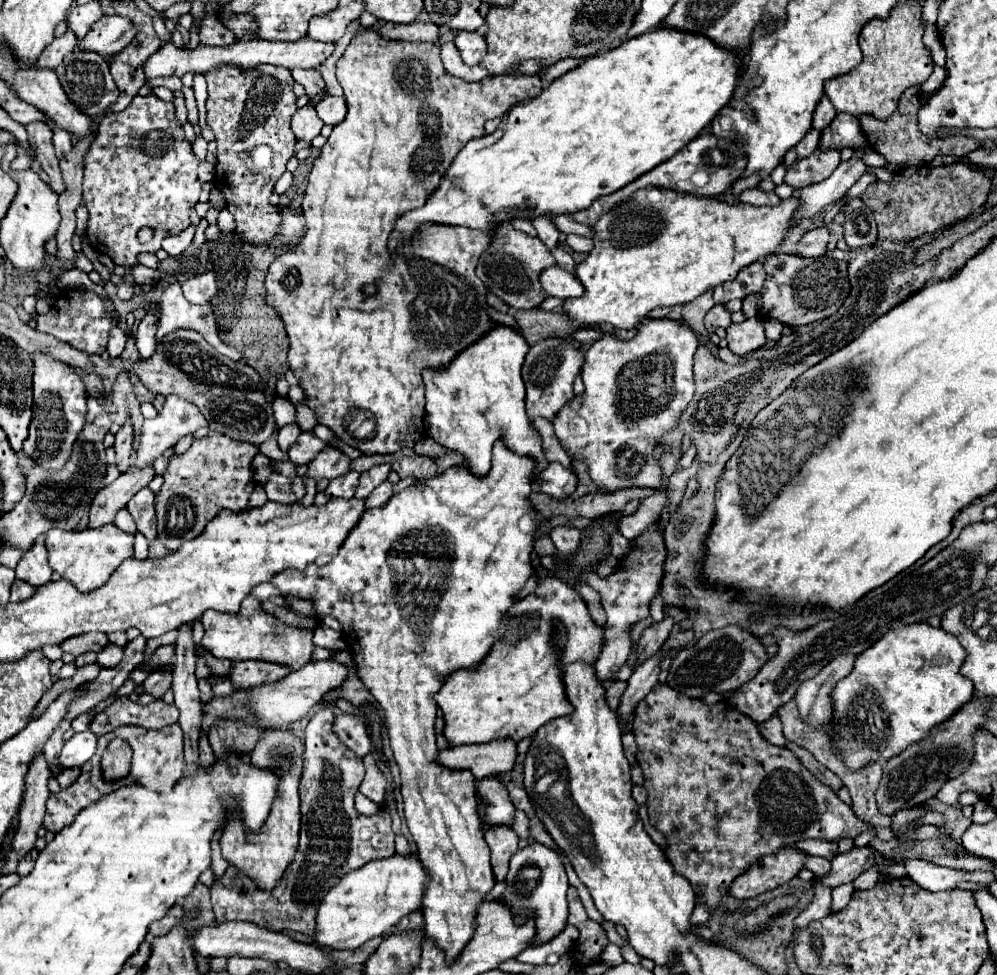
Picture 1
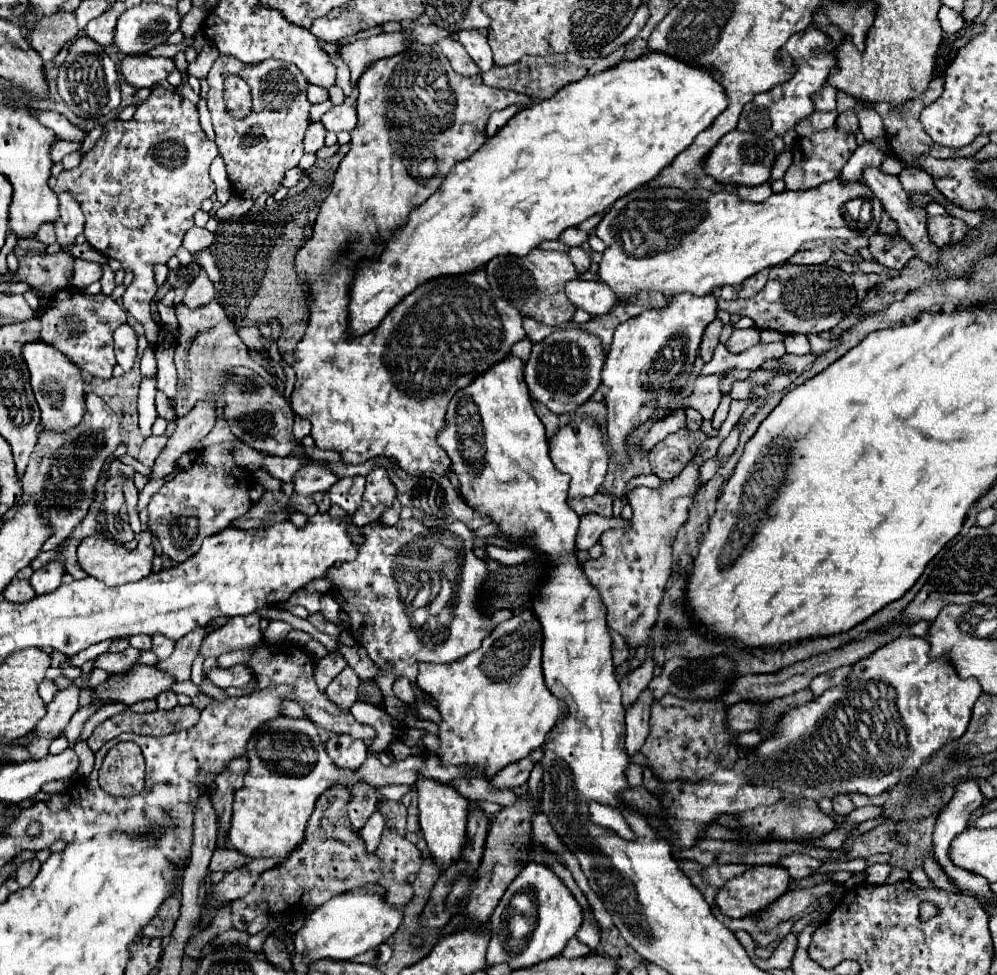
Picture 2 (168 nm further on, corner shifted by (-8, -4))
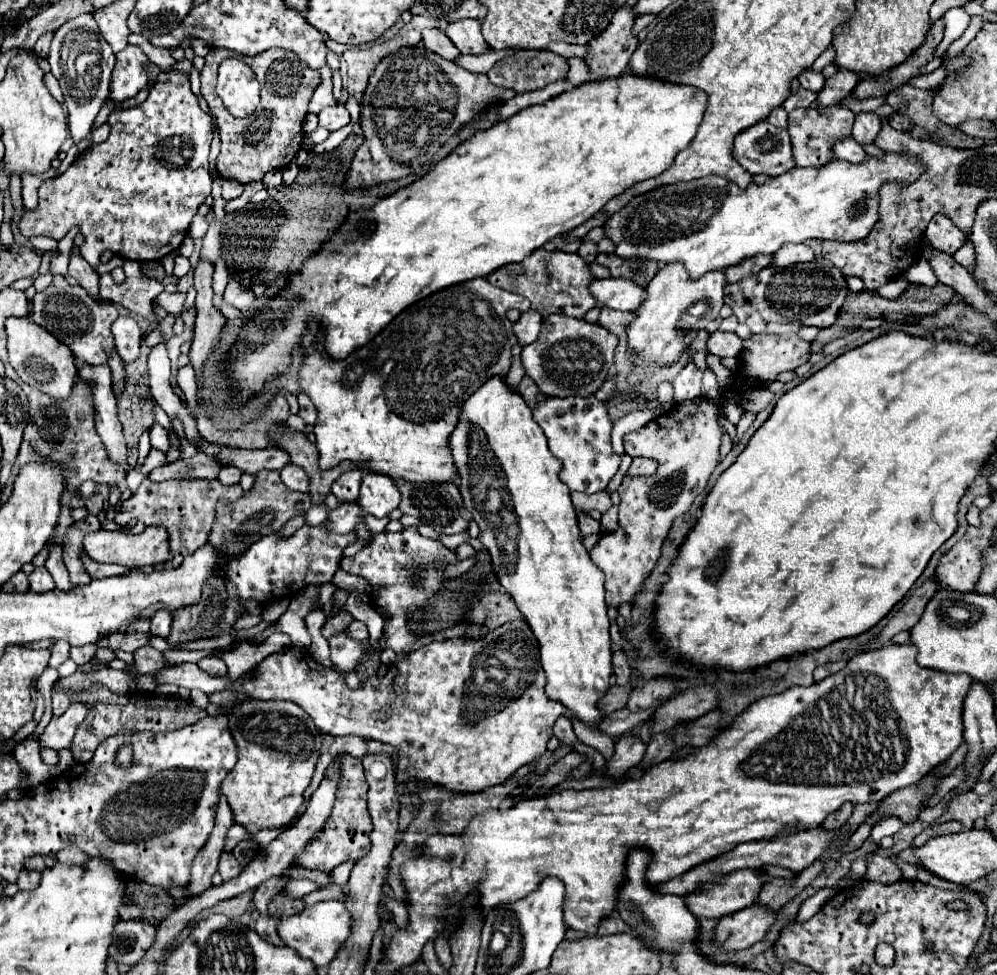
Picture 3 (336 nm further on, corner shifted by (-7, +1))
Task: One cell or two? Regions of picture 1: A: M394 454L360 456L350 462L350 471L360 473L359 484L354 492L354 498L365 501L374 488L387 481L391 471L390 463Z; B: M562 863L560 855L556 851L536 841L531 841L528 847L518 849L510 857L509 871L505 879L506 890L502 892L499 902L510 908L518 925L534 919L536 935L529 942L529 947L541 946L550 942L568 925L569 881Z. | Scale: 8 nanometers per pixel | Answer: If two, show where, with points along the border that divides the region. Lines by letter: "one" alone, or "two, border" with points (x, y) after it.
A: two, border (389, 463), (377, 463), (360, 473)
B: one

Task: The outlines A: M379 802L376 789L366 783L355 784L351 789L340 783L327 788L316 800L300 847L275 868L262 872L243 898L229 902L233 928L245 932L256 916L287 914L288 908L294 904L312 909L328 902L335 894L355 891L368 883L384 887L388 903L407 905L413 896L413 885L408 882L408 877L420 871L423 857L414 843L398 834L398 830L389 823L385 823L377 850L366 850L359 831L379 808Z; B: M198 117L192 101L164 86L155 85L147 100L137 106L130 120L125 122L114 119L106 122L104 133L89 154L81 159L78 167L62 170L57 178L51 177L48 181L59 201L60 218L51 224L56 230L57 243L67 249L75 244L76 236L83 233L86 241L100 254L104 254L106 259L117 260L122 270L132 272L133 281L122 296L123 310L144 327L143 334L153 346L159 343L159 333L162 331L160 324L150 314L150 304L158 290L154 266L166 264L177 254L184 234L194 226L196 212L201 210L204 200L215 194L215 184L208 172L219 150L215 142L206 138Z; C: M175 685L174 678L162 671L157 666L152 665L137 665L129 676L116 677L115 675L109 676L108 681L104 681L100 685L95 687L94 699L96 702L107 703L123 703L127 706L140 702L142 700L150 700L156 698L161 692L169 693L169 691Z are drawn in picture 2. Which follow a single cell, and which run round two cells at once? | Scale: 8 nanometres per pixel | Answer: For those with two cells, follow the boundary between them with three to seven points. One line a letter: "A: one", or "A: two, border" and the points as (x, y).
A: two, border (351, 789), (351, 797), (347, 803), (348, 820), (352, 828), (358, 833)
B: two, border (57, 193), (68, 190), (79, 204), (84, 216), (83, 232)
C: one

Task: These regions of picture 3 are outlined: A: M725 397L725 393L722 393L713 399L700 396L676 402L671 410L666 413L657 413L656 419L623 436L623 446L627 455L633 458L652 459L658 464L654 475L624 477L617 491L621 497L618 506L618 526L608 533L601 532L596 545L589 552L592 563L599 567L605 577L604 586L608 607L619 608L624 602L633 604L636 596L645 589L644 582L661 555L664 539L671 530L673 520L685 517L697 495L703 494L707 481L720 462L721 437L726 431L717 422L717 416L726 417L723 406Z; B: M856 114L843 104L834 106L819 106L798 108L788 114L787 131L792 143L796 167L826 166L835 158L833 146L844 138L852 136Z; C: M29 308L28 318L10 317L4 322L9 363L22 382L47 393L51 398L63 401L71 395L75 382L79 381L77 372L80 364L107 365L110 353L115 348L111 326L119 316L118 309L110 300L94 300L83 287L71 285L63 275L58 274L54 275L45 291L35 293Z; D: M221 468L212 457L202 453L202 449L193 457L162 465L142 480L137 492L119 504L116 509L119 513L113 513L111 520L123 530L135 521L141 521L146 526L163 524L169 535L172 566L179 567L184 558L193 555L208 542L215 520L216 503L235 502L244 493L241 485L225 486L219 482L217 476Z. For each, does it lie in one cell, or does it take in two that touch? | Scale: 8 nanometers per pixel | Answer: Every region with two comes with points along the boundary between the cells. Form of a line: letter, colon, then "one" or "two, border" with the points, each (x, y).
A: one
B: one
C: two, border (28, 318), (42, 326), (62, 342), (71, 351), (78, 365)
D: two, border (147, 478), (155, 481), (191, 479), (193, 477), (216, 478)

